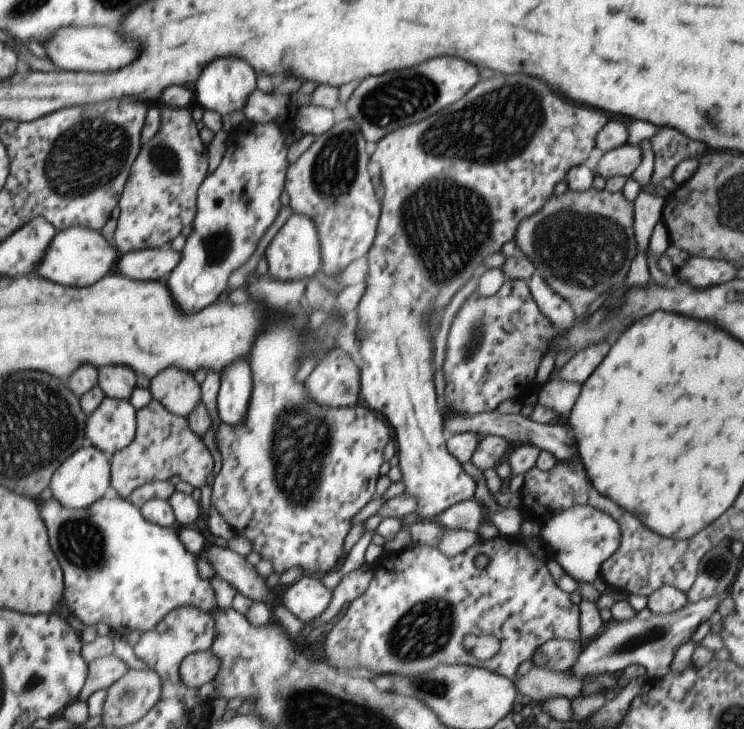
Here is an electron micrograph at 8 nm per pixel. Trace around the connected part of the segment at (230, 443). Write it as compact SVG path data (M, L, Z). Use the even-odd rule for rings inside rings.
M254 273L247 275L247 292L253 294L253 296L259 296L265 306L269 306L269 310L277 312L277 316L283 314L281 320L273 320L269 330L265 334L261 334L261 338L257 338L257 346L253 346L253 354L249 356L249 366L253 366L253 388L251 396L251 404L248 405L247 416L243 424L237 424L237 426L229 426L225 422L219 422L215 430L215 445L217 446L217 451L221 458L221 466L219 466L218 474L213 478L210 490L207 490L207 495L209 497L209 504L213 506L217 512L223 518L223 522L227 526L231 526L233 534L241 538L249 540L251 544L251 552L259 554L261 560L267 560L271 562L271 568L273 568L273 573L281 574L285 570L292 567L299 567L301 569L302 575L314 574L317 576L317 572L331 572L331 568L337 564L339 556L341 556L341 544L343 544L343 538L345 534L349 532L349 520L351 516L361 508L365 506L373 494L375 494L375 480L377 480L377 470L381 466L381 460L383 460L383 448L385 444L389 442L389 430L387 426L373 414L369 412L367 408L363 406L351 406L351 408L329 408L329 406L318 406L317 402L313 402L313 398L309 398L309 394L306 390L303 390L305 386L301 386L299 382L295 382L293 374L299 366L297 358L299 358L299 346L301 346L301 332L299 328L307 322L307 312L309 312L309 306L307 302L303 304L301 302L301 296L304 296L304 290L306 282L290 282L283 284L283 282L277 282L273 280L271 276L263 278L266 274L263 274L257 278Z

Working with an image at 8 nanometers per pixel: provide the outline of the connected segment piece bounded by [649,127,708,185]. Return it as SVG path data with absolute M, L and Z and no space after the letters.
M659 127L655 136L649 139L653 152L653 172L650 184L659 185L663 178L667 178L681 161L698 158L707 152L703 142L691 139L680 131L667 127Z

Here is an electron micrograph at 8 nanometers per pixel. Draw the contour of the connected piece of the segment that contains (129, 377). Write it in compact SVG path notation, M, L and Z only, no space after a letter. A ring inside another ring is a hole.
M127 366L101 368L101 388L107 397L130 401L137 388L137 374Z

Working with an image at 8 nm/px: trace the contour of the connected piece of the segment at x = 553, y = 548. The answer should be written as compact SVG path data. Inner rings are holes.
M575 505L548 518L542 529L542 546L559 566L579 583L592 583L600 577L601 564L617 550L620 530L617 522L597 508Z

